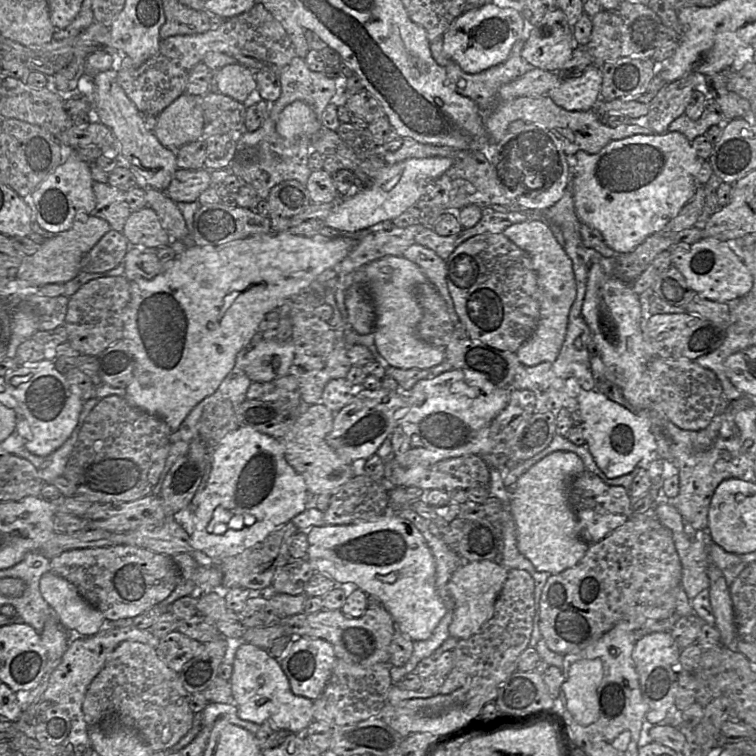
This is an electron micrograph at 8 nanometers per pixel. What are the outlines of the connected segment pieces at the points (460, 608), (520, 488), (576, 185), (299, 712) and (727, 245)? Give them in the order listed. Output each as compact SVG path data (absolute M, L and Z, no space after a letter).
M462 564L449 579L447 590L454 600L454 613L449 626L451 637L467 639L476 634L493 615L494 604L505 582L505 570L497 564Z
M554 451L542 456L519 473L506 495L506 517L514 536L515 550L536 571L562 572L581 559L591 543L580 533L579 524L571 505L571 491L575 481L585 472L586 464L576 455Z
M667 131L663 134L635 134L618 139L608 139L596 150L591 151L577 149L576 152L574 152L574 170L572 170L570 182L570 205L572 206L572 212L575 214L575 218L584 221L595 231L601 241L613 254L625 254L631 252L649 236L662 230L694 197L697 190L702 186L698 179L700 160L707 159L697 157L691 147L691 142L683 134L675 131Z
M242 643L236 650L233 675L230 679L239 717L272 729L283 729L292 734L303 734L314 721L314 700L298 696L291 690L280 662L268 650Z
M702 238L691 245L675 245L671 249L671 263L684 276L688 286L698 296L719 303L733 302L748 294L753 277L733 249L733 242Z

